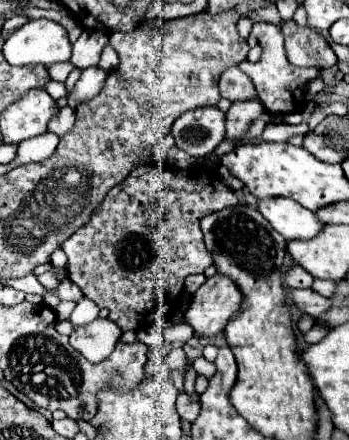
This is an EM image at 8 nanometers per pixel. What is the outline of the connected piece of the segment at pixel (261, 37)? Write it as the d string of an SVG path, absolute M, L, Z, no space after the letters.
M255 23L253 29L251 29L251 35L259 41L259 45L263 47L263 55L257 63L253 63L249 69L241 69L245 71L255 89L257 89L257 95L259 99L263 101L265 109L271 113L271 115L289 115L289 113L295 113L299 111L303 105L305 105L305 91L307 91L307 85L319 77L319 69L315 67L307 67L307 69L299 69L299 67L293 67L289 65L287 57L285 57L285 49L283 49L283 39L279 35L279 31L271 31L271 23Z

